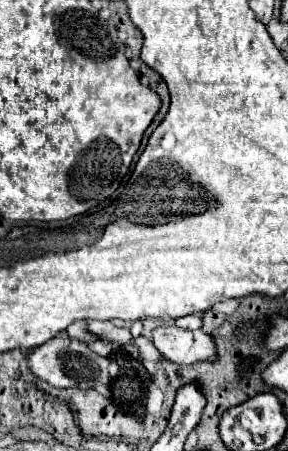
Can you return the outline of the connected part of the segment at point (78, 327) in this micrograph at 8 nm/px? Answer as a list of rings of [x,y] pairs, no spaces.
[[[75,321],[68,327],[68,333],[70,333],[70,337],[72,339],[80,339],[80,341],[94,341],[94,339],[98,339],[94,333],[90,333],[88,329],[86,329],[86,325],[82,323],[82,321]]]

